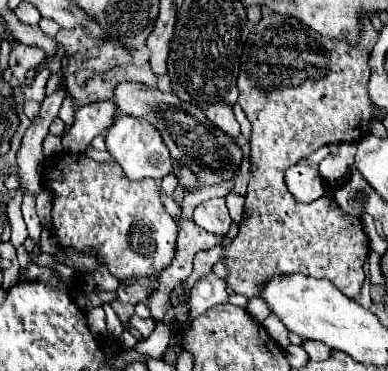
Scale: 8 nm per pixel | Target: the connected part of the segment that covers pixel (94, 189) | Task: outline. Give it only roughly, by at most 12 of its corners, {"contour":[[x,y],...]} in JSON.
{"contour":[[44,161],[52,231],[116,279],[156,277],[178,227],[154,179]]}

